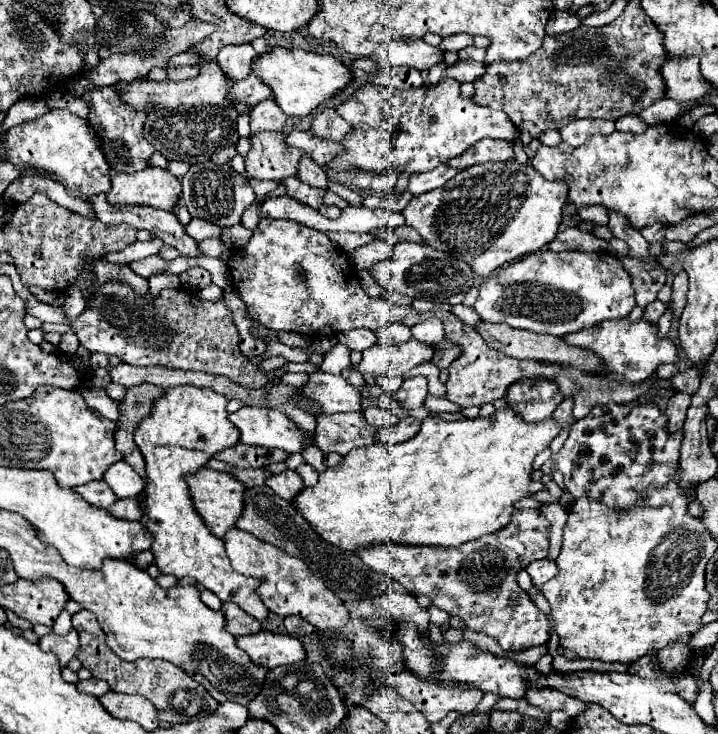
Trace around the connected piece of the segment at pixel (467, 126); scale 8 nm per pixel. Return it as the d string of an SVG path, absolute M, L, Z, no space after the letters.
M442 77L438 85L420 89L364 85L340 103L336 113L352 125L352 131L342 141L344 151L326 165L334 173L424 173L458 157L484 137L498 137L512 143L520 135L520 129L504 111L480 107L472 99L462 97L458 81L452 81L452 77Z

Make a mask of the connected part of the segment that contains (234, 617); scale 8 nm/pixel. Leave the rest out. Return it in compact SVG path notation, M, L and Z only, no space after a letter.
M224 603L222 605L222 613L226 617L226 629L228 633L232 633L234 637L238 635L250 635L250 633L258 633L262 629L262 623L256 621L254 617L250 617L248 613L244 613L240 607L232 605L232 603Z

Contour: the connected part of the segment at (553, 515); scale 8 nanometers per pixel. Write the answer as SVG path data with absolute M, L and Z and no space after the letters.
M542 503L538 511L550 521L552 533L550 533L550 559L556 559L560 553L560 541L562 541L562 527L568 517L568 509L564 509L560 503Z

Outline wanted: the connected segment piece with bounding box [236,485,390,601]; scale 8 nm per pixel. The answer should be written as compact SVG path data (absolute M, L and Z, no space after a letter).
M268 485L248 487L244 491L244 513L238 517L236 527L252 533L254 537L260 537L266 543L276 545L292 557L302 559L312 569L312 573L316 573L342 601L368 599L390 591L390 579L384 577L384 573L368 569L368 565L364 565L362 559L354 553L344 553L342 549L328 545L318 533L314 533L314 529L304 521L304 517L288 501L272 493Z

